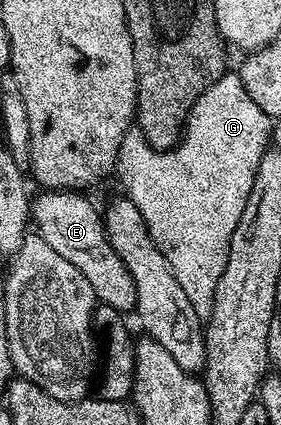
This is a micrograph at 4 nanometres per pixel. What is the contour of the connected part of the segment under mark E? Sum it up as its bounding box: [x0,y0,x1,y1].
[31,189,137,315]

